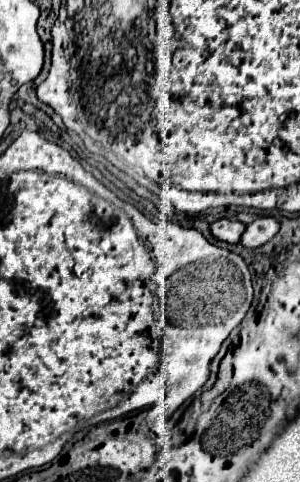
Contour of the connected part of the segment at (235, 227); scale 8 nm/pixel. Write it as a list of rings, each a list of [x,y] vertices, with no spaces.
[[[217,220],[211,224],[211,232],[215,234],[215,238],[223,240],[223,242],[231,242],[231,244],[237,244],[243,236],[243,230],[245,230],[245,224],[239,222],[239,220]]]

